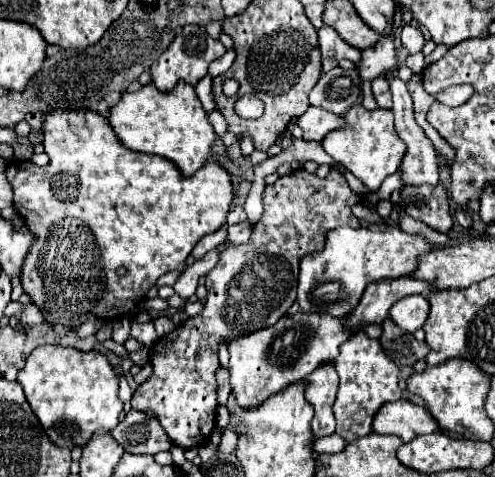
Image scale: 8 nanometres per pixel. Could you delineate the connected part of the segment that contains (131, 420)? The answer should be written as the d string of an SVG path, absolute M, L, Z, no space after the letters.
M130 410L110 434L130 454L158 454L172 448L172 440L158 420L138 410Z

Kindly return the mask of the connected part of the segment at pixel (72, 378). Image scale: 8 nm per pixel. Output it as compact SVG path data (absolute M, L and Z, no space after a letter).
M60 344L40 346L28 356L26 366L18 372L18 382L46 436L60 448L82 448L96 432L110 432L110 428L118 424L122 412L118 376L108 358L98 350L80 352Z

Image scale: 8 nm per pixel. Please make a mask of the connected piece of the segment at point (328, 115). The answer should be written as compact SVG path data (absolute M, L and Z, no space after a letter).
M310 106L298 118L298 126L304 130L304 138L306 140L318 140L320 142L328 132L342 128L344 126L344 118L342 116L334 116L332 112L326 112L324 108Z

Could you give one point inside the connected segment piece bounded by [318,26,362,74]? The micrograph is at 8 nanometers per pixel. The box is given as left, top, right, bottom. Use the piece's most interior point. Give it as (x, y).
(333, 48)

